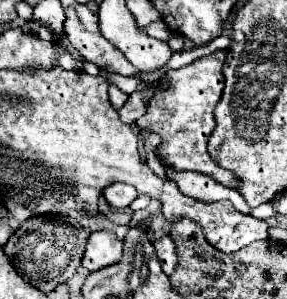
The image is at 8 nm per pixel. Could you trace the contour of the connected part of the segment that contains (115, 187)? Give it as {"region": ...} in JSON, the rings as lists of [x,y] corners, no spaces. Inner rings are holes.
{"region":[[[113,183],[105,189],[105,199],[113,209],[125,209],[137,197],[137,189],[127,183]]]}

